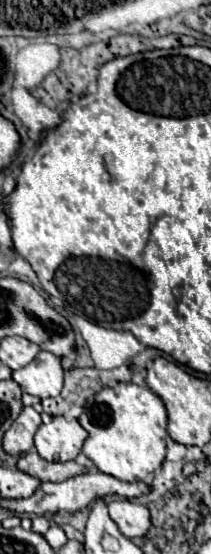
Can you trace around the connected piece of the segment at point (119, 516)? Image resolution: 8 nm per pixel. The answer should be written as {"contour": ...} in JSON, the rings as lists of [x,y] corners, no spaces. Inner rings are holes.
{"contour":[[[112,500],[108,502],[110,518],[126,538],[144,536],[150,528],[150,512],[142,504],[130,500]]]}

